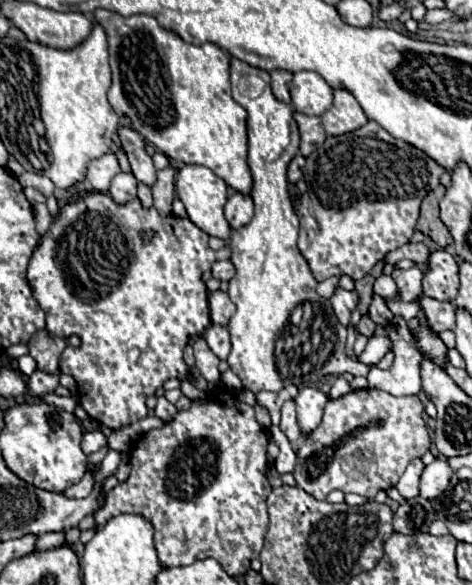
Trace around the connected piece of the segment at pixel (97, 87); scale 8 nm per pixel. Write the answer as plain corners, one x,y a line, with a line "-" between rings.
96,19
92,23
90,35
74,49
64,51
40,43
24,45
32,53
36,69
40,69
40,117
36,117
36,109
30,109
24,129
32,129
36,133
36,145
52,153
52,165
44,169
44,175
62,189
82,181
86,165
110,151
112,135
120,123
120,117
106,99
112,85
106,31

